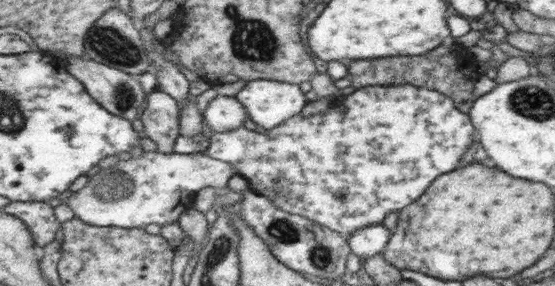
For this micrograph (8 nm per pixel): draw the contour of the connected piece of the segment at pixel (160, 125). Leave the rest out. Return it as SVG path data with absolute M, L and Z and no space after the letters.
M153 90L149 93L148 104L141 110L141 126L145 136L155 142L158 153L172 152L174 140L178 137L178 106L165 92Z

